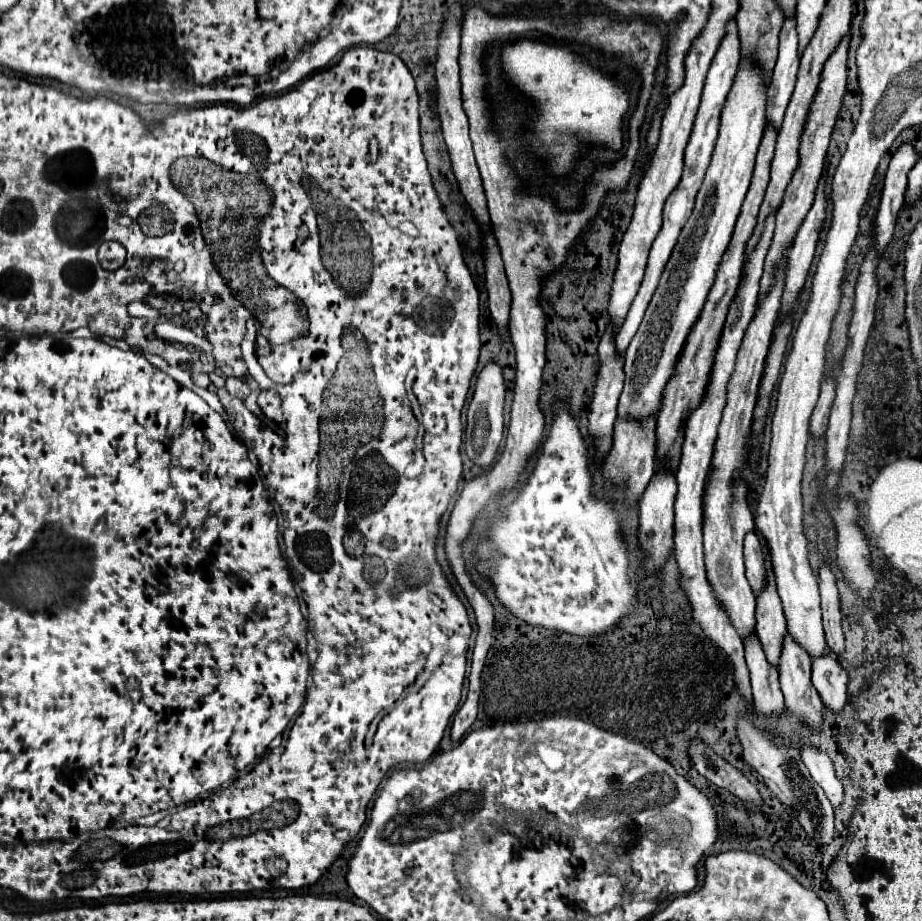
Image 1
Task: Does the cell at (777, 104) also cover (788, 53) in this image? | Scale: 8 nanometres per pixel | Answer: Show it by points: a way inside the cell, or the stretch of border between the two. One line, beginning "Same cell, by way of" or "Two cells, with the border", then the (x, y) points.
Same cell, by way of (783, 79)

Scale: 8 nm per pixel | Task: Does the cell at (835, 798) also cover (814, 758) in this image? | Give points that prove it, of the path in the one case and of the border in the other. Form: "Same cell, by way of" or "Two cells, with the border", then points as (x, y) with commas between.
Same cell, by way of (838, 796)

